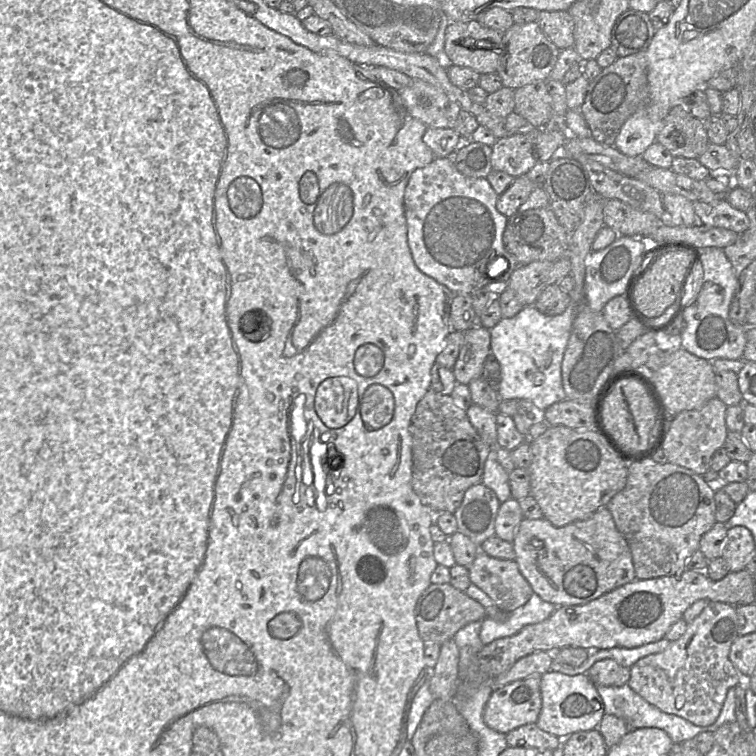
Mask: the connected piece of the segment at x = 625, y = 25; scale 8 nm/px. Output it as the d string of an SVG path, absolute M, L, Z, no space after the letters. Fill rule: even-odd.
M627 10L615 21L611 32L611 48L618 57L625 57L640 51L647 52L656 33L649 13Z

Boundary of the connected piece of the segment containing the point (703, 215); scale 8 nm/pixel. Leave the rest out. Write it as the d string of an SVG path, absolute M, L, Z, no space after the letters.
M725 198L711 203L694 202L693 208L702 224L729 229L740 235L750 226L746 213L735 209Z

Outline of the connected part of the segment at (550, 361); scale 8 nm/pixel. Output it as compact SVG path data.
M573 300L563 313L555 316L541 313L534 305L525 306L515 316L502 318L490 329L490 352L495 356L501 368L498 386L498 395L501 400L527 400L545 411L552 404L566 399L561 365L576 313L577 305Z

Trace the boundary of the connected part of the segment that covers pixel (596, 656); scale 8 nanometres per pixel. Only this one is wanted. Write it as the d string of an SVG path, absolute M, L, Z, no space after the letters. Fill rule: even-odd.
M665 638L634 648L605 648L589 652L588 658L579 667L573 667L570 672L561 672L568 676L576 676L578 674L586 674L587 670L596 662L603 659L612 659L621 666L630 668L639 659L651 654L664 651L671 642Z

